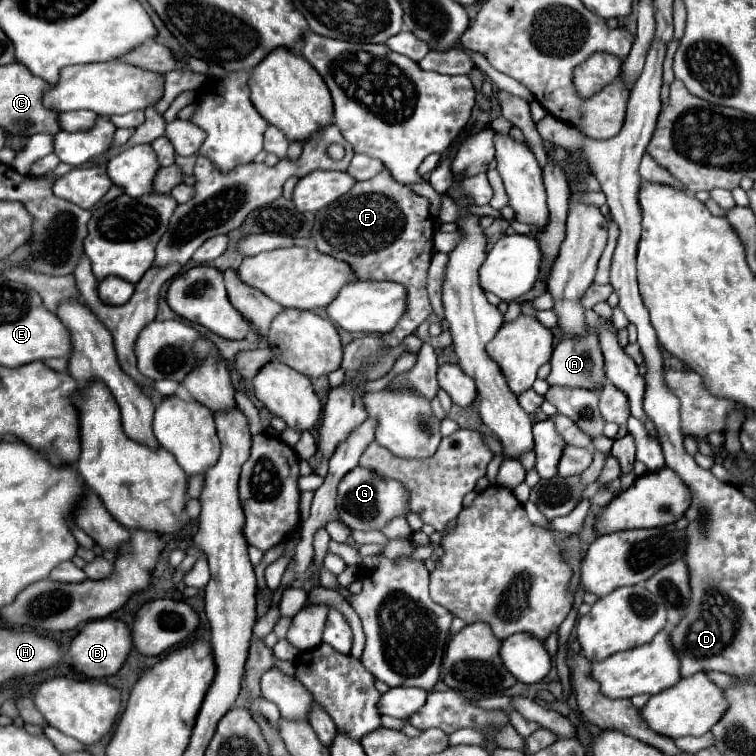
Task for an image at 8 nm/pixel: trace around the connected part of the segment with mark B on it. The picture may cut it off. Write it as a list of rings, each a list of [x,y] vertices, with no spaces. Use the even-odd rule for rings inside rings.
[[[98,619],[86,623],[84,629],[74,637],[68,655],[72,657],[74,669],[84,673],[86,677],[106,677],[118,673],[130,651],[132,651],[130,627],[120,619]]]

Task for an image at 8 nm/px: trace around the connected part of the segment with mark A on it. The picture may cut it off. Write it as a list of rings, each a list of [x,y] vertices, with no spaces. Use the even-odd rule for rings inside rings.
[[[590,333],[590,337],[582,341],[560,341],[552,353],[550,365],[552,371],[546,377],[548,385],[594,389],[604,377],[604,357],[596,333]]]

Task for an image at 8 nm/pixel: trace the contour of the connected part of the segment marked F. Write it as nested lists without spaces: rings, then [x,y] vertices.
[[[384,171],[368,181],[358,181],[352,191],[348,191],[338,201],[320,209],[314,217],[314,225],[310,231],[312,239],[316,241],[318,251],[346,261],[354,269],[358,279],[362,279],[362,281],[366,281],[366,279],[368,281],[396,281],[396,283],[406,285],[408,309],[406,309],[400,325],[394,331],[382,335],[384,343],[390,347],[400,345],[402,339],[406,335],[414,333],[414,329],[420,323],[424,323],[428,319],[428,315],[432,313],[432,305],[430,305],[428,291],[426,291],[426,275],[428,275],[432,249],[434,249],[434,221],[432,221],[432,215],[428,209],[430,209],[430,201],[426,197],[412,193],[410,187],[398,183],[388,171]]]

